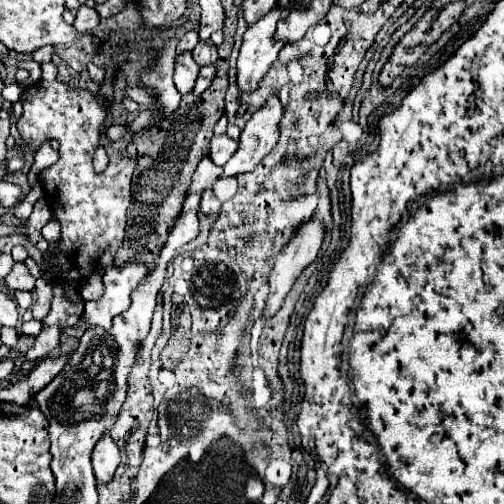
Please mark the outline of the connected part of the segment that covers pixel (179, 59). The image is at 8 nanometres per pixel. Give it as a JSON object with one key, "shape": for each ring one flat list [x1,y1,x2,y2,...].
{"shape":[[190,52,178,54,176,56,176,68,174,68,174,84,178,88,180,94,188,94,192,92,194,84,196,84,196,76,198,76,200,66,194,62]]}

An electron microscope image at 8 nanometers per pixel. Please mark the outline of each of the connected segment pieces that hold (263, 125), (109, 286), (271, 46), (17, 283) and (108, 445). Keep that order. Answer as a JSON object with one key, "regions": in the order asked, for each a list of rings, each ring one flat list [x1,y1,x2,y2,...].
{"regions":[[[272,96,264,108,260,108,244,126,238,140,238,150,224,164,222,176,238,176,254,170,260,160,278,142,278,122,284,114,278,96]],[[126,262,122,268,106,268,102,276,106,292,100,300,84,304,84,320,90,326,102,326,108,330,112,326,112,318,130,306,130,292,146,274,148,268,140,262]],[[276,6,244,32,244,42,238,56,238,86,242,92,256,90,262,76,278,58,284,44,274,40,274,28,282,16,286,16,286,8]],[[24,262,14,264,12,272,6,276,6,286,10,290,28,290,28,292,32,292,34,290,34,282,36,282,36,278,28,272]],[[104,434,92,450,92,466,98,484,106,484,112,480,116,468,120,464,120,452,110,434]]]}

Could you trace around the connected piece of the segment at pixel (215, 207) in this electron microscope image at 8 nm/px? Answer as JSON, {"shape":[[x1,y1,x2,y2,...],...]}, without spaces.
{"shape":[[204,190,202,200,200,200,200,212,202,214,216,214,218,210,220,210,220,200,214,196,212,190]]}

